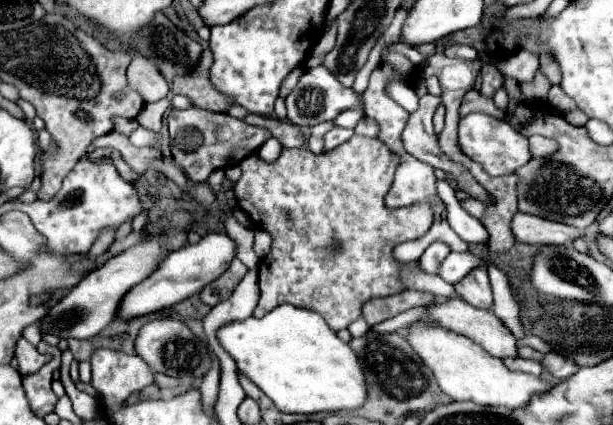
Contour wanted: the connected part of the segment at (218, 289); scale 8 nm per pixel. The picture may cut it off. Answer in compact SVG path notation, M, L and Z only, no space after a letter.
M234 258L230 262L230 268L214 282L210 282L202 292L200 292L200 302L208 304L208 306L216 306L220 300L224 300L226 296L230 296L230 292L238 286L238 282L242 280L242 276L246 274L246 266Z

